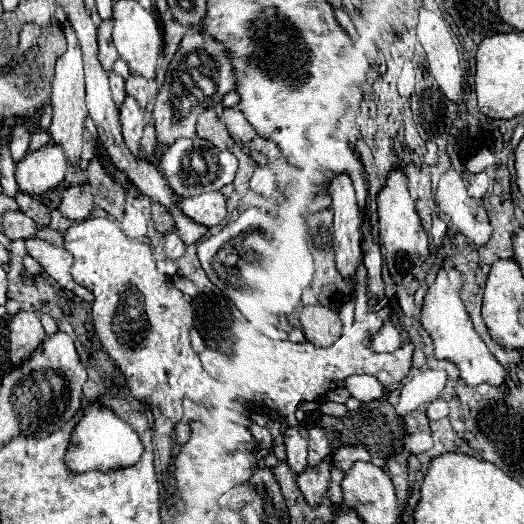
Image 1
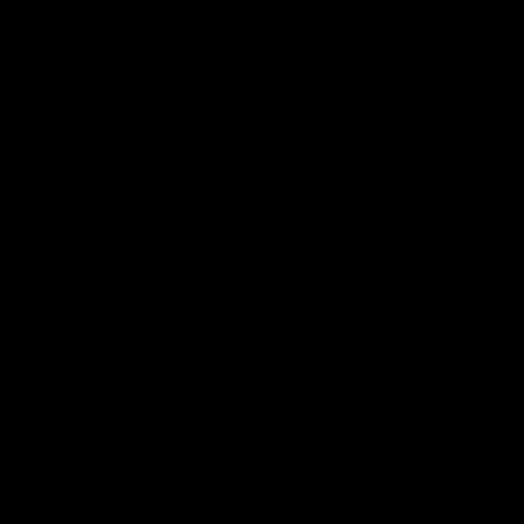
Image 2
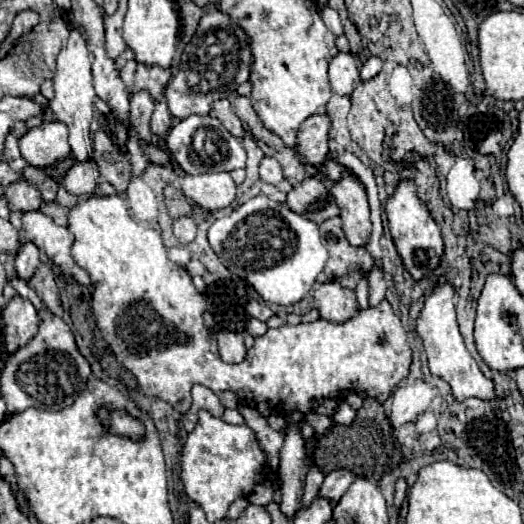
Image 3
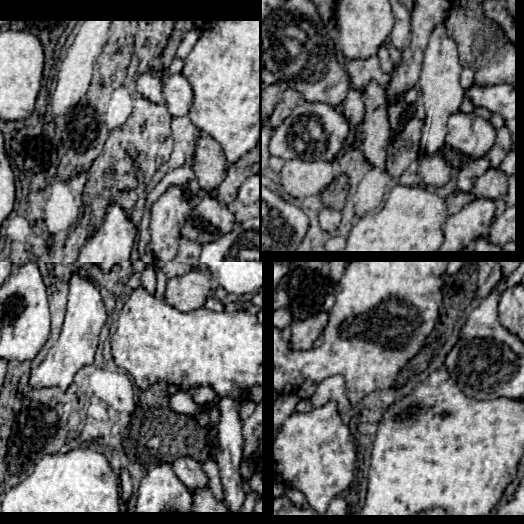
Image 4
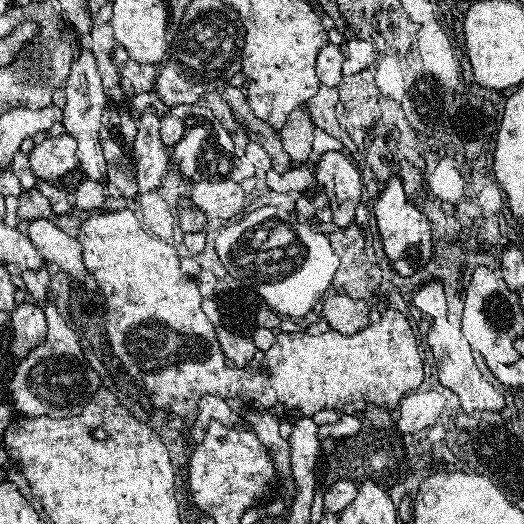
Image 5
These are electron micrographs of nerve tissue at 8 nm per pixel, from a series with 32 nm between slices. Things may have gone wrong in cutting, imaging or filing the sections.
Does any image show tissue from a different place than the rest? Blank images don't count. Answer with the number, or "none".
none

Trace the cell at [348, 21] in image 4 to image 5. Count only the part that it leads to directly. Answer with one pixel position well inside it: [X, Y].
[140, 14]

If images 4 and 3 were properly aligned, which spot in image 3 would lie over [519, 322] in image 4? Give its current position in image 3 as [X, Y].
[16, 332]

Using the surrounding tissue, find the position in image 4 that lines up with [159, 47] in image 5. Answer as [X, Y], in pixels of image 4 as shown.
[345, 45]

